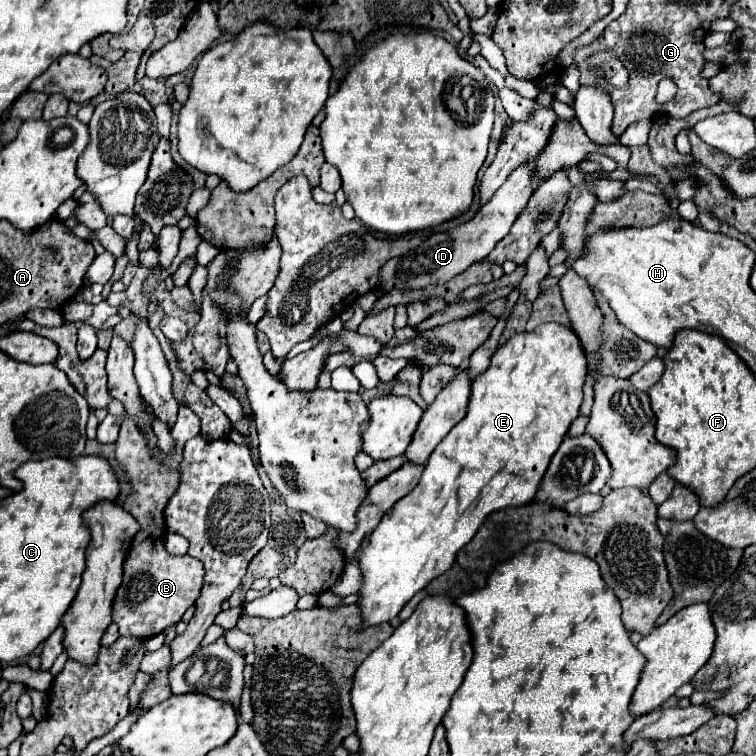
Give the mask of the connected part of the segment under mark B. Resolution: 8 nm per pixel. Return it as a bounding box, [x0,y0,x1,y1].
[109,401,205,637]

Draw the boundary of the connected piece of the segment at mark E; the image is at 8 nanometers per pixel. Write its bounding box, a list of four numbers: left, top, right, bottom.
[357,323,587,627]

